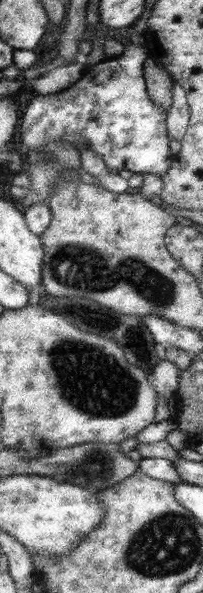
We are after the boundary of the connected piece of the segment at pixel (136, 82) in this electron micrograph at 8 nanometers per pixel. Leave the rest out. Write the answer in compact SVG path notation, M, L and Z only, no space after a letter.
M130 42L120 56L85 67L79 79L67 89L30 99L21 117L19 137L22 145L42 154L39 149L45 143L66 141L75 147L77 140L83 140L110 171L127 169L133 173L151 173L161 177L175 163L175 159L174 153L169 150L168 111L155 105L146 90L147 83L142 74L143 53L144 46L135 46Z

